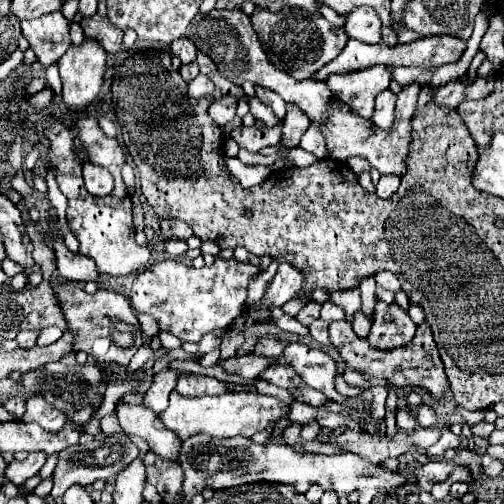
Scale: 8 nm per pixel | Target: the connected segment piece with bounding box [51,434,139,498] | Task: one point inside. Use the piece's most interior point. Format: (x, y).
(81, 465)

